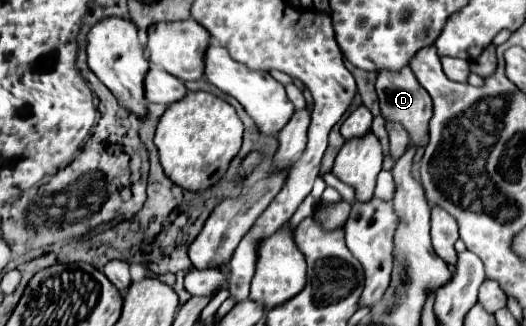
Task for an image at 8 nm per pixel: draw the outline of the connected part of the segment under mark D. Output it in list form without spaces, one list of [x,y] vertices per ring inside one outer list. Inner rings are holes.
[[[409,65],[403,67],[403,69],[399,69],[399,71],[395,71],[395,73],[389,73],[389,71],[379,73],[375,87],[377,87],[377,95],[379,95],[379,105],[381,105],[383,117],[391,119],[391,121],[399,121],[407,129],[407,133],[409,133],[409,145],[417,147],[415,161],[419,161],[423,157],[423,149],[427,145],[429,119],[433,115],[433,105],[431,105],[429,93],[419,85],[419,81],[413,75],[413,71],[411,71]]]

